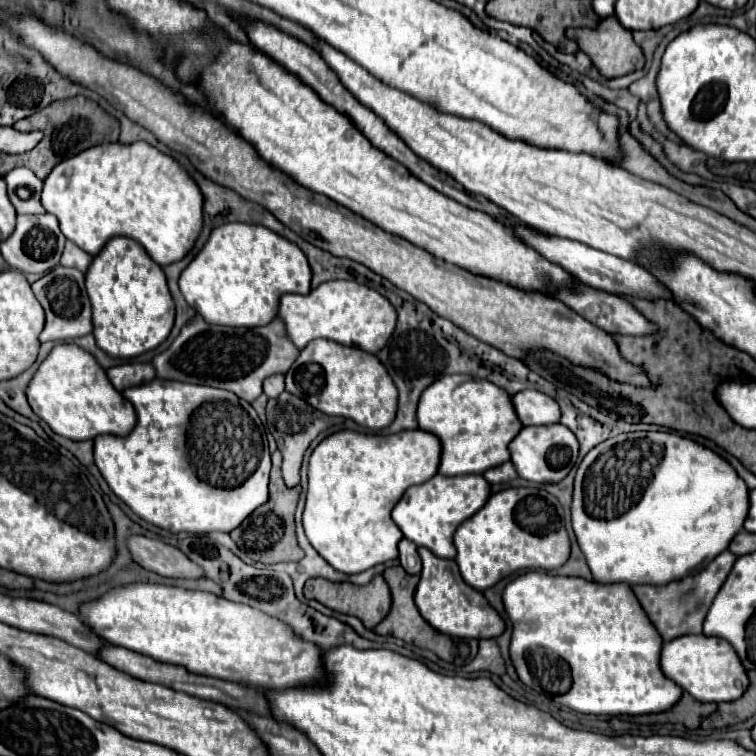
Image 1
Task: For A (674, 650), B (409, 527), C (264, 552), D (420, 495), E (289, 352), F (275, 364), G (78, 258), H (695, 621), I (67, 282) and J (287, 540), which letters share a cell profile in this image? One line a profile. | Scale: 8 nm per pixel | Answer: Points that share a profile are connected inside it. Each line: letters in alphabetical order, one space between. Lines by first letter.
A
B D
C J
E F
G
H
I

